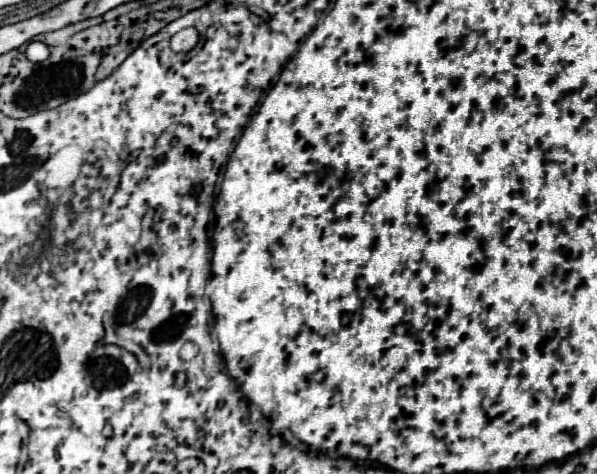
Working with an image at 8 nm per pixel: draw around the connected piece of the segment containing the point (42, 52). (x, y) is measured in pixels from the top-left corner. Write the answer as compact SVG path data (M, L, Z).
M30 42L26 48L26 58L30 62L42 62L50 56L50 46L44 42Z

